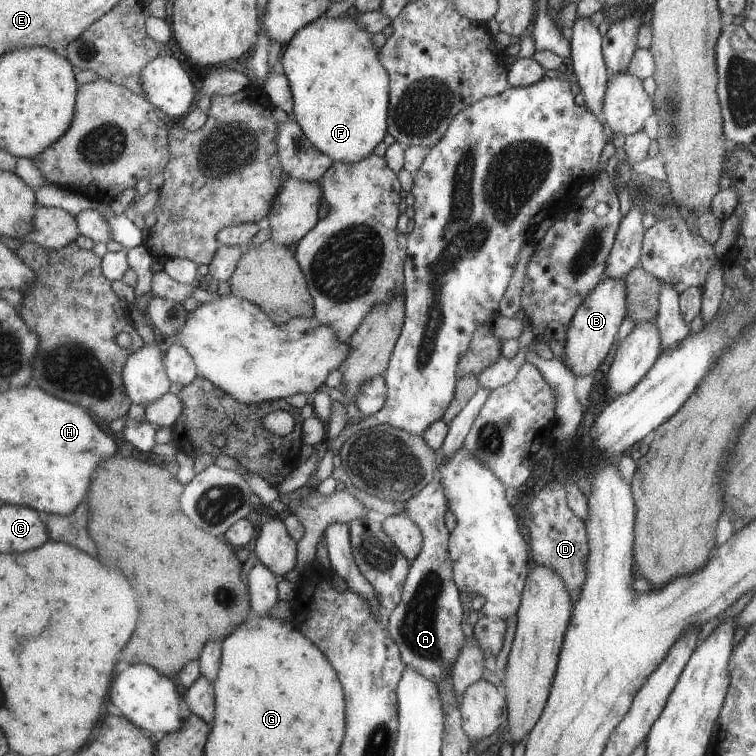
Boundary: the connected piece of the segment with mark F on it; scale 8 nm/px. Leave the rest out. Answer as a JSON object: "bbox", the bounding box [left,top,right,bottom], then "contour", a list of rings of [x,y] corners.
{"bbox":[280,14,388,163],"contour":[[[323,14],[302,26],[283,46],[280,62],[288,78],[294,104],[291,118],[319,152],[330,156],[333,161],[354,163],[367,157],[373,146],[386,135],[388,71],[380,62],[379,53],[371,45],[368,31],[356,23],[355,17],[342,15],[331,18]]]}

